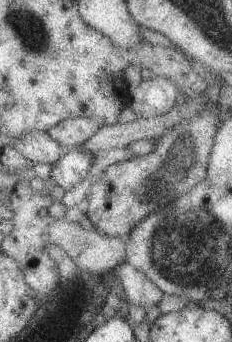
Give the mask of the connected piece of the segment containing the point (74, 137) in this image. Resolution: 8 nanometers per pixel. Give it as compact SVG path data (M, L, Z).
M68 118L49 128L47 134L60 144L60 147L70 150L81 147L90 136L100 130L100 122L96 118Z

